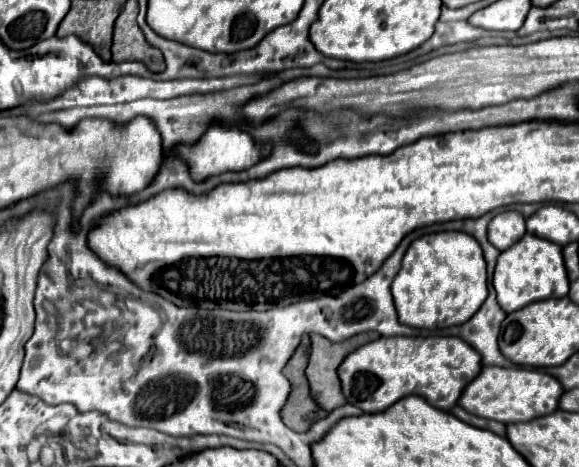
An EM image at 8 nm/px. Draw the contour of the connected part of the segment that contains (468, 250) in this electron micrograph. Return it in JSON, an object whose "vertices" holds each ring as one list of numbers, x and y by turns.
{"vertices":[[438,232,414,240,392,282,392,296,402,324,428,330,464,324,488,296,480,244,466,232]]}

